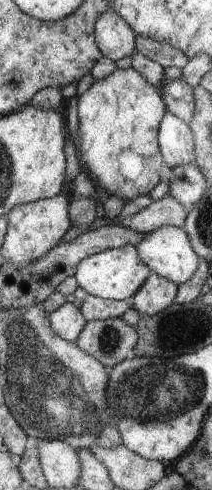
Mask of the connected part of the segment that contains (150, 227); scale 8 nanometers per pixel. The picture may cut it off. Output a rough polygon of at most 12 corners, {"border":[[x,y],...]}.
{"border":[[169,193],[128,217],[125,226],[148,234],[182,228],[188,211]]}

